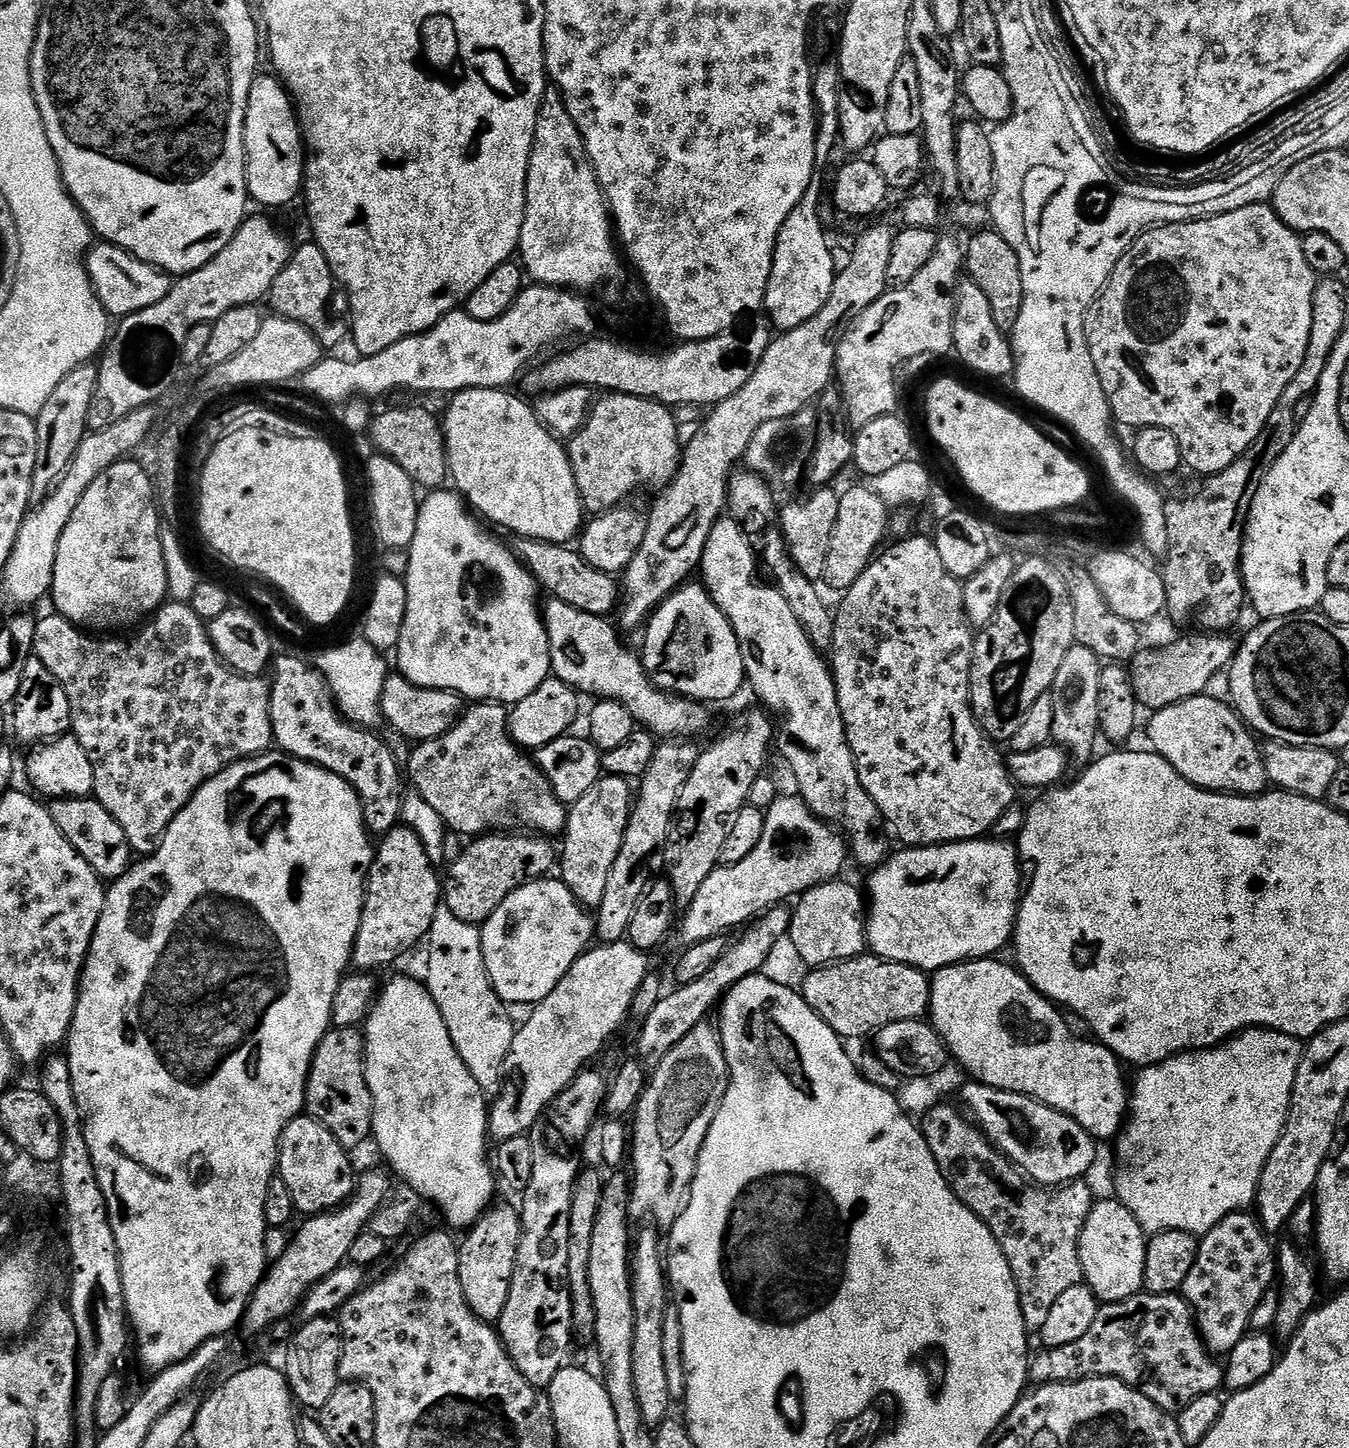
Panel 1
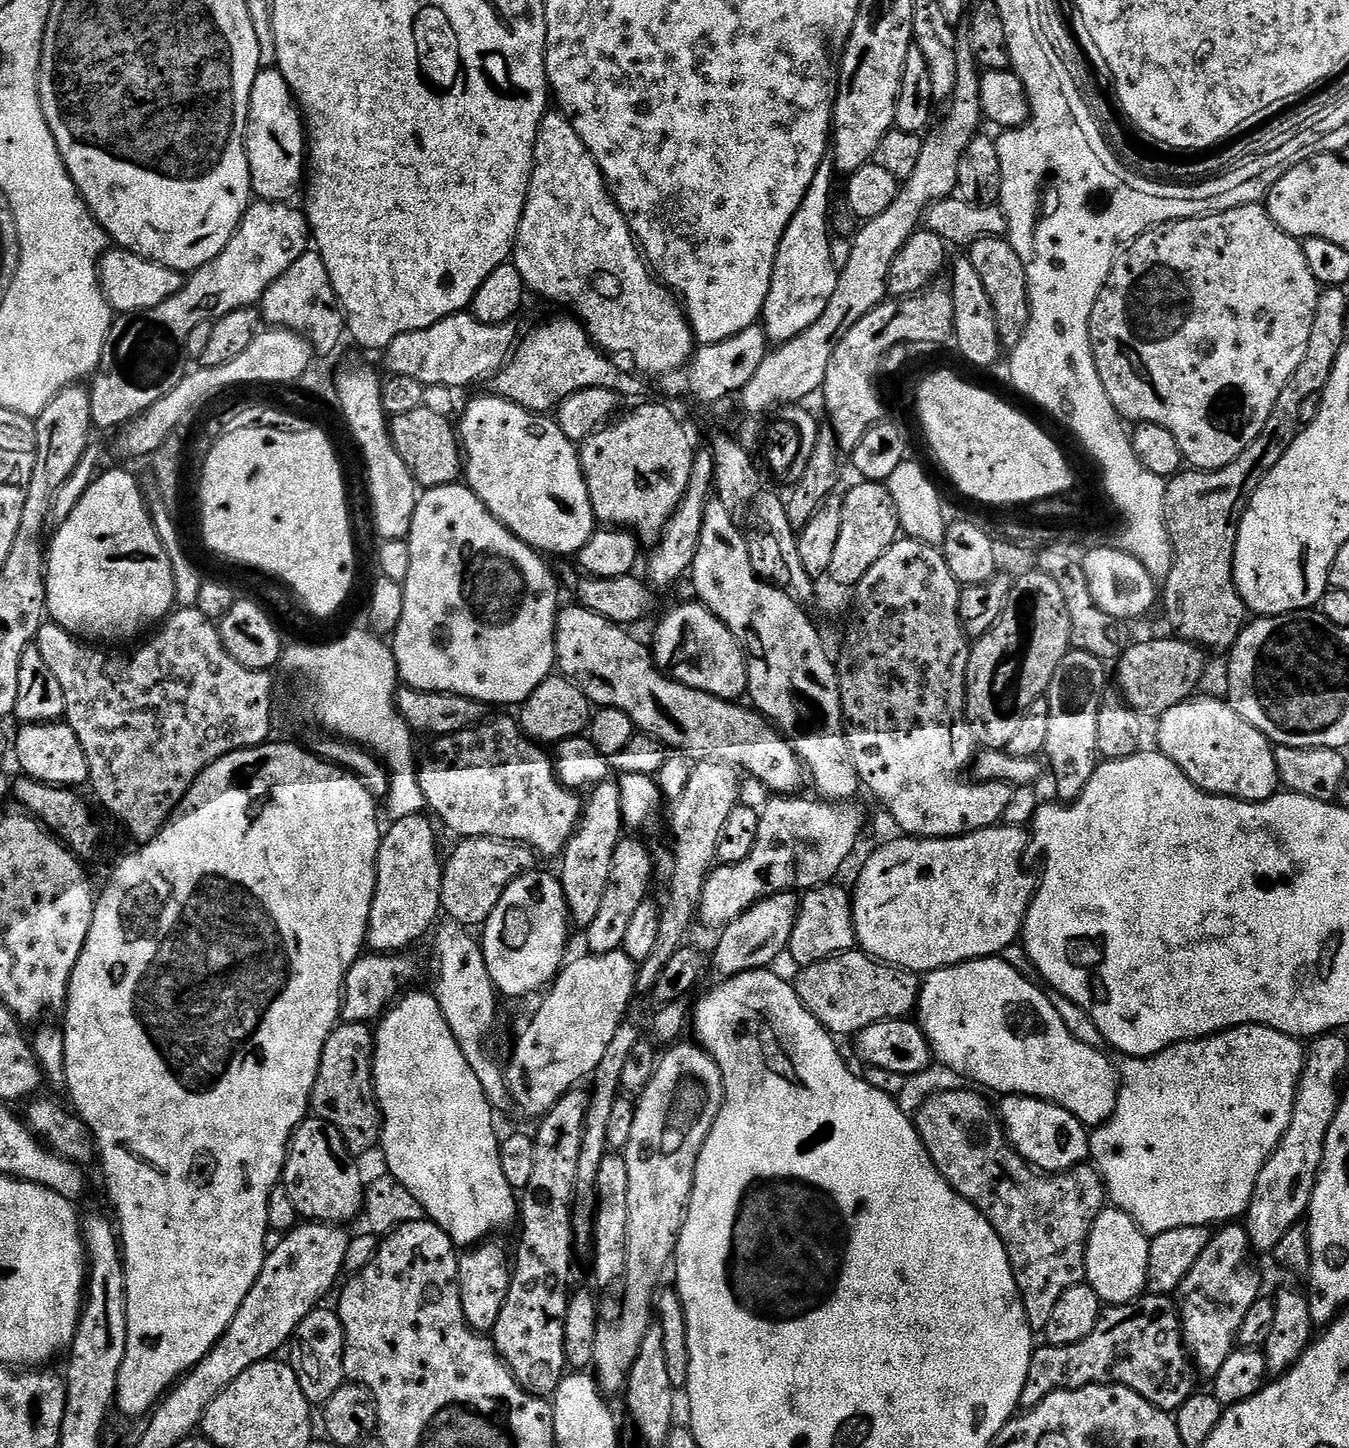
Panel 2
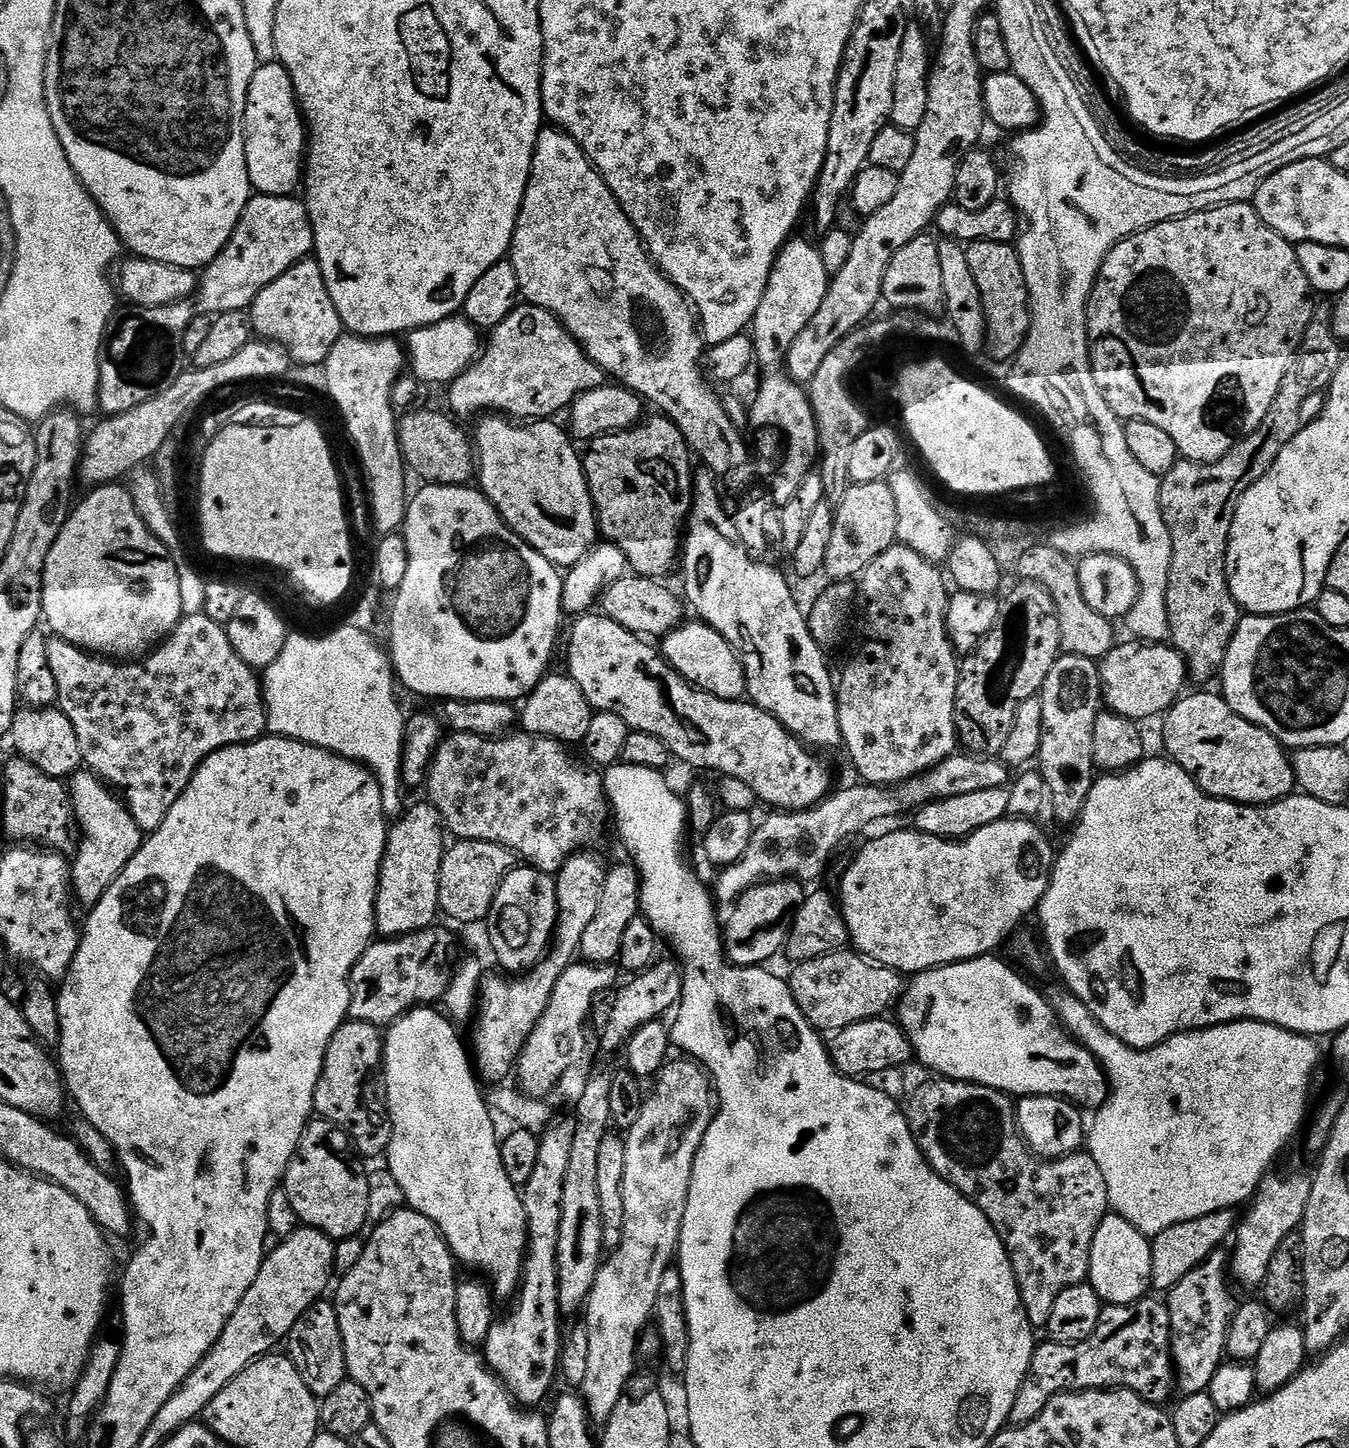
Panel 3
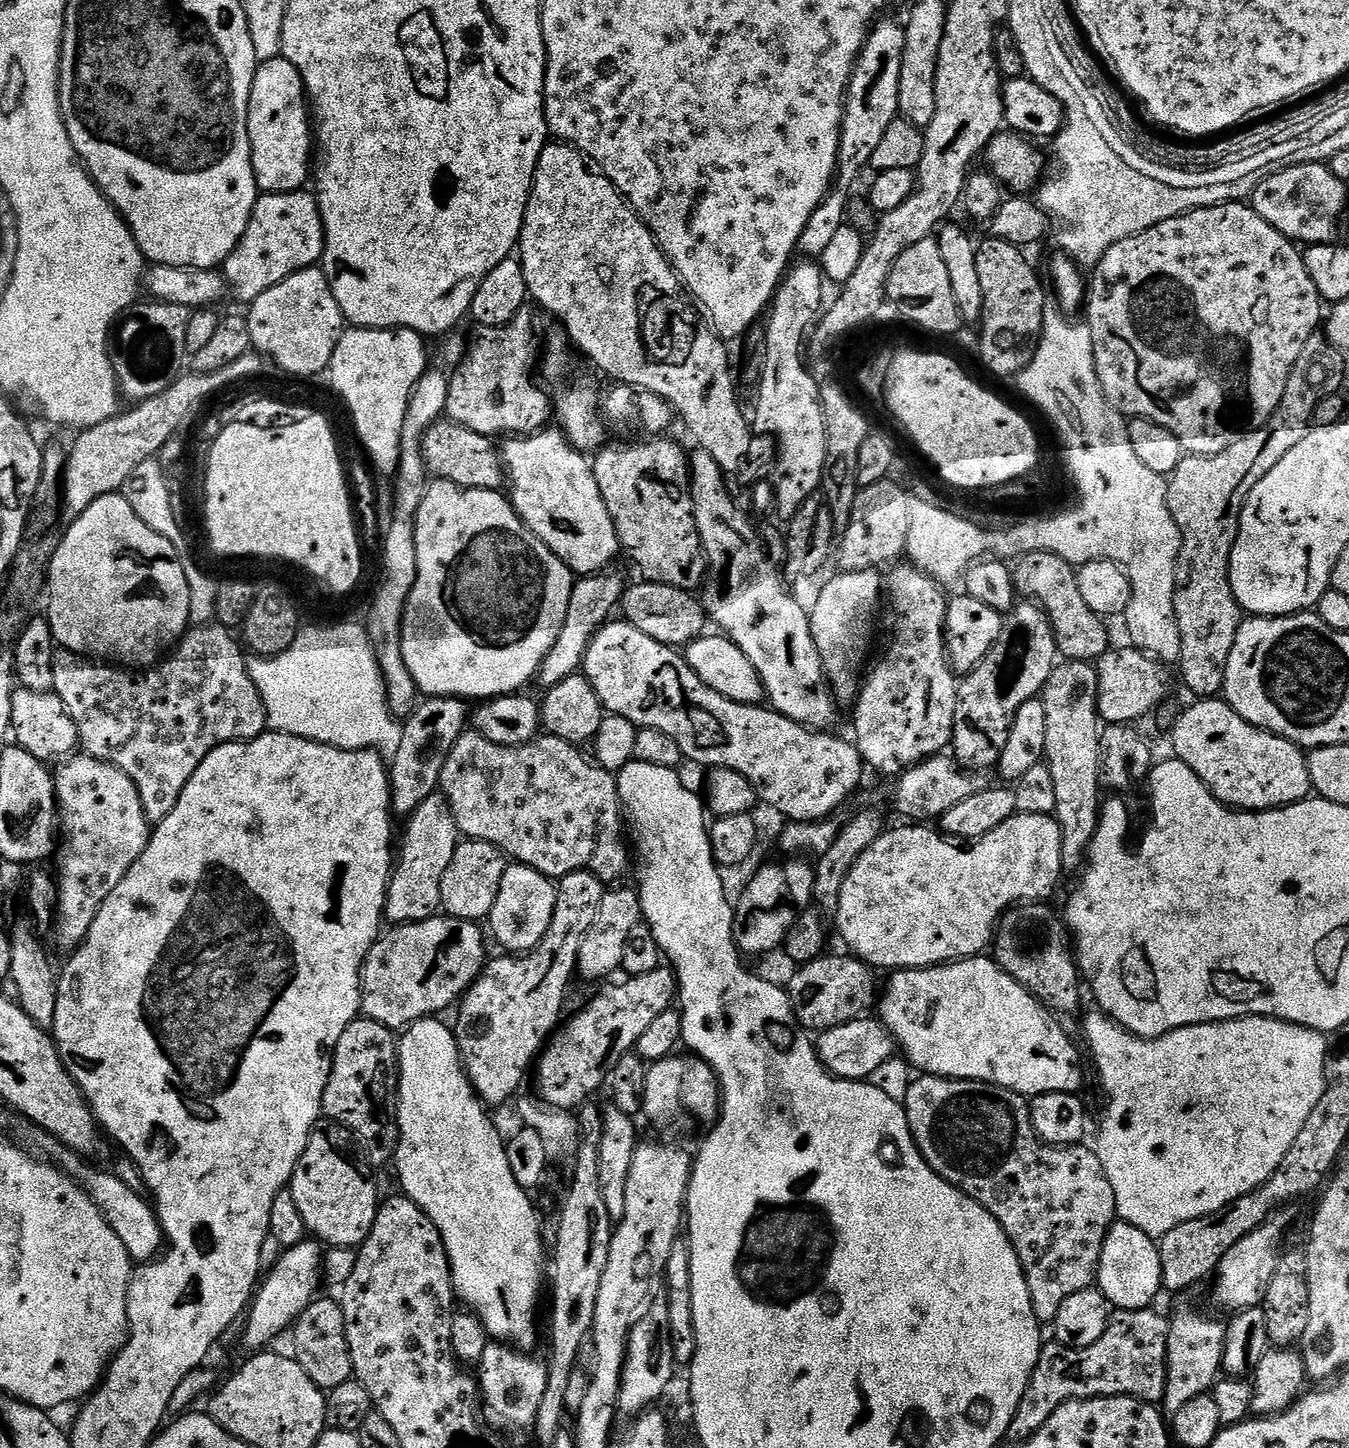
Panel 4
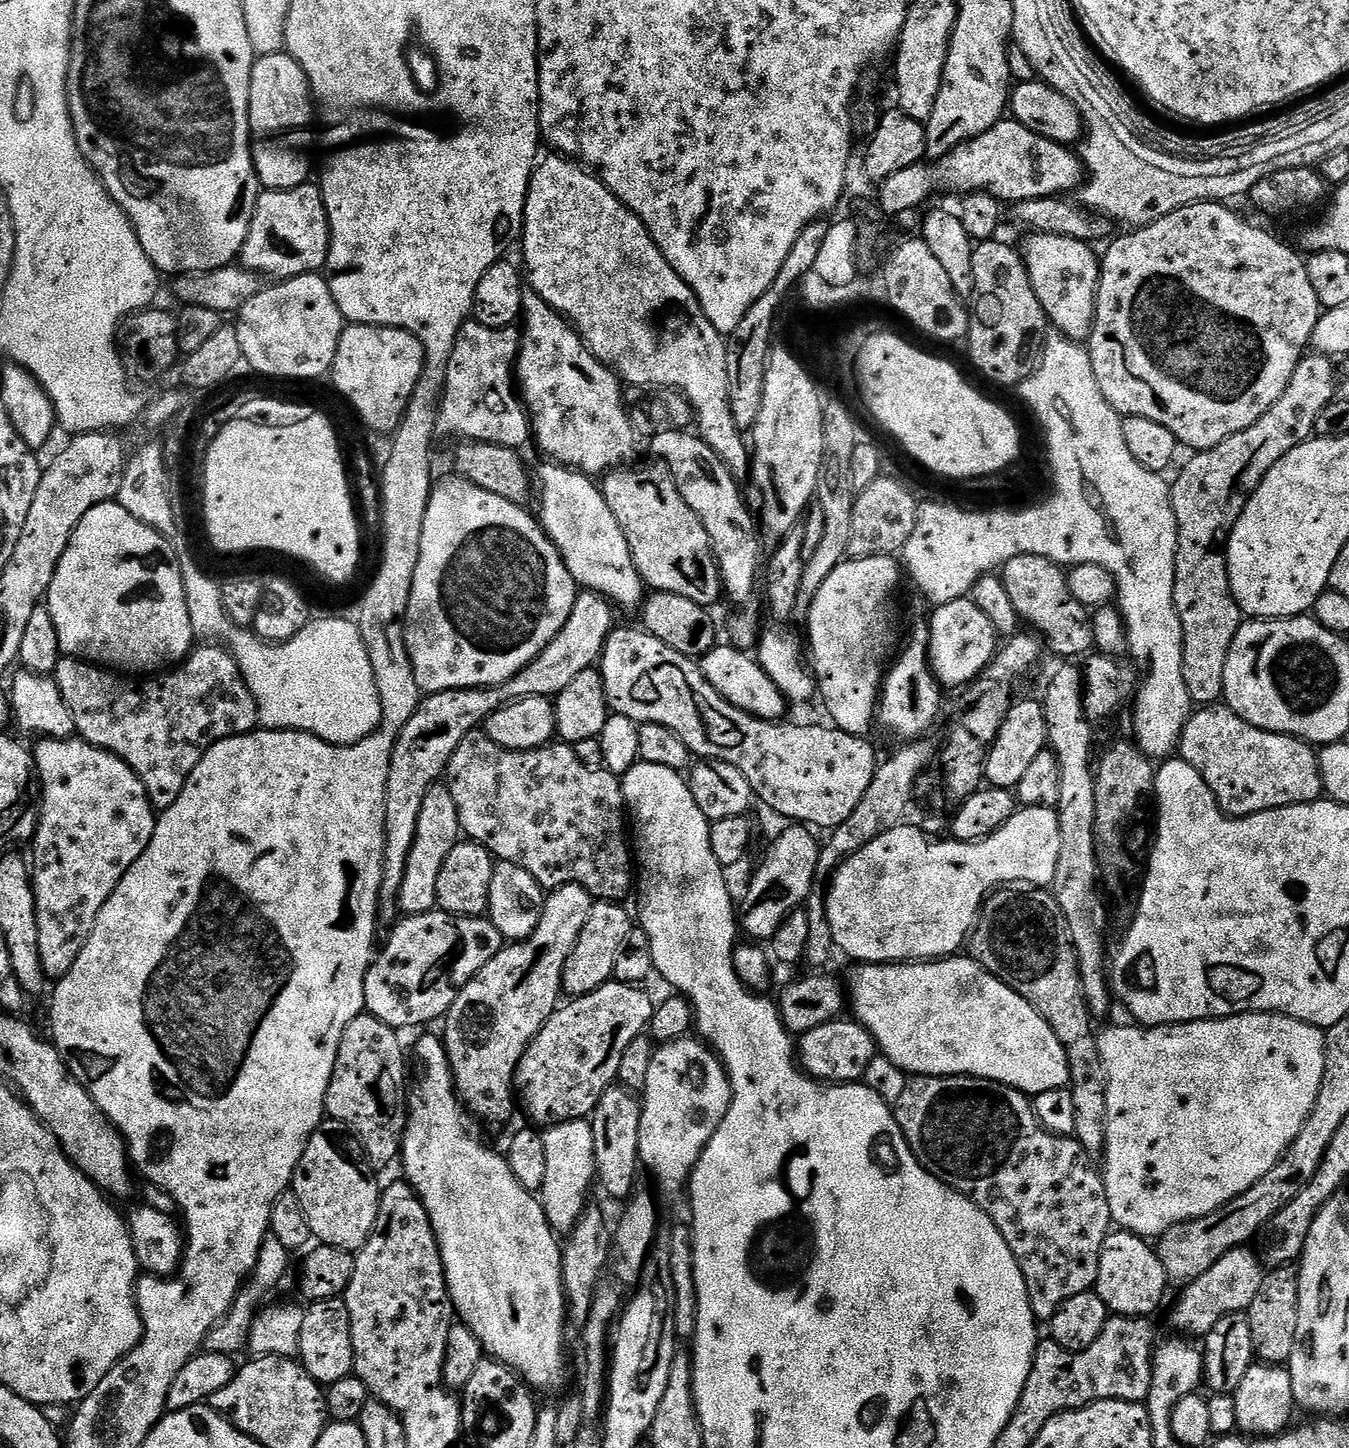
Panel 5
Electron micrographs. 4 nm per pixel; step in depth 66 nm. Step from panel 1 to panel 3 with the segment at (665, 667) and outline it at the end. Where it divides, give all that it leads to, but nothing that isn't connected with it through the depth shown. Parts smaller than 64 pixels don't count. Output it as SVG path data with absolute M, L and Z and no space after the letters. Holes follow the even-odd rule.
M703 622L685 623L675 628L669 636L663 637L662 655L668 664L682 678L701 688L704 692L714 694L723 700L739 700L747 693L748 675L744 673L744 663L740 661L736 651L713 628Z

